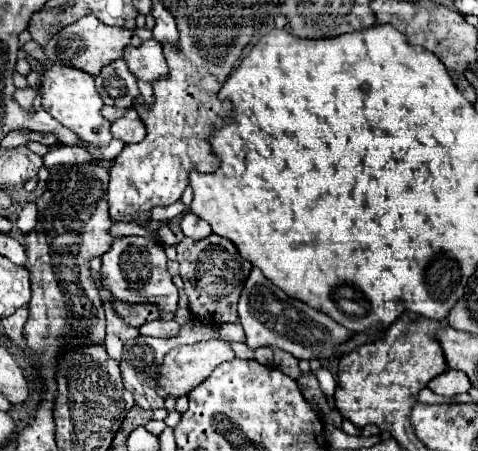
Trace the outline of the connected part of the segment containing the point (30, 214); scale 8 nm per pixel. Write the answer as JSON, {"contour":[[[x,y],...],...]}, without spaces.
{"contour":[[[28,202],[28,204],[20,210],[18,220],[16,220],[16,226],[18,226],[24,234],[32,232],[32,228],[36,226],[36,204],[34,204],[34,202]]]}

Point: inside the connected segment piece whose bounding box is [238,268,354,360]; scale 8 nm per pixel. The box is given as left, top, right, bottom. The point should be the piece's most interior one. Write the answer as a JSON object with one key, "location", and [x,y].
{"location":[269,316]}

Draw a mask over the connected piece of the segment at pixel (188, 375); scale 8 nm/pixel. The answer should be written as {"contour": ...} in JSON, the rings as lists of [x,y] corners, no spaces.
{"contour":[[[210,338],[210,340],[202,340],[202,342],[196,342],[196,344],[190,344],[190,346],[178,346],[178,348],[172,348],[166,356],[164,356],[164,362],[162,362],[162,382],[160,382],[160,394],[166,398],[168,394],[172,396],[184,396],[188,394],[192,388],[196,388],[196,384],[204,382],[210,372],[222,364],[222,362],[228,362],[228,360],[234,360],[236,354],[232,350],[232,344],[222,340],[222,338]]]}

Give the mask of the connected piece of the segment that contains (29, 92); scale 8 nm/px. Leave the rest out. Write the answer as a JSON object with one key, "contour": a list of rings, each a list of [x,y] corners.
{"contour":[[[30,86],[24,89],[16,89],[13,98],[25,110],[33,107],[33,100],[37,95],[37,90]]]}

